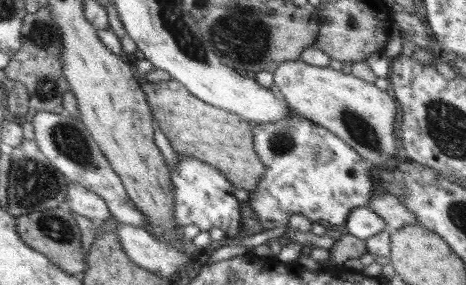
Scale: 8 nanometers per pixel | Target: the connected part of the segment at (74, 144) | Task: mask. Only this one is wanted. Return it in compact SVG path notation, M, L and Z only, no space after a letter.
M64 110L60 113L39 111L39 113L35 113L32 124L35 133L34 140L41 153L68 181L83 184L87 189L93 190L93 193L100 194L107 202L112 217L119 220L120 223L141 228L149 225L144 213L133 204L133 200L126 194L126 189L117 172L111 167L80 117L73 117Z

